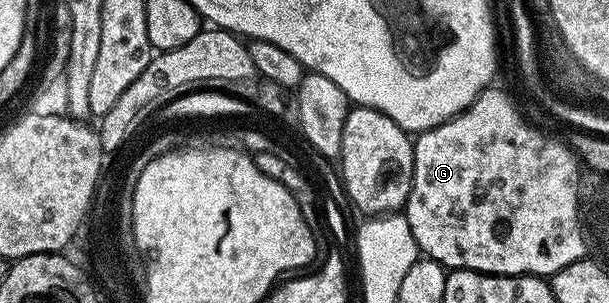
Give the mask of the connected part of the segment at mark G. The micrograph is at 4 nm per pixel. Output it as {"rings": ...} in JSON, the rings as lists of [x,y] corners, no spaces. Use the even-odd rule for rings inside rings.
{"rings":[[[487,89],[470,104],[466,110],[455,115],[446,123],[423,131],[413,140],[414,144],[414,184],[406,199],[404,214],[416,237],[419,252],[427,259],[434,259],[447,269],[460,271],[482,271],[486,275],[537,275],[549,277],[560,269],[572,265],[579,259],[582,245],[574,226],[574,169],[580,165],[573,150],[565,142],[549,139],[542,131],[526,124],[526,119],[514,108],[514,103],[502,91]]]}

